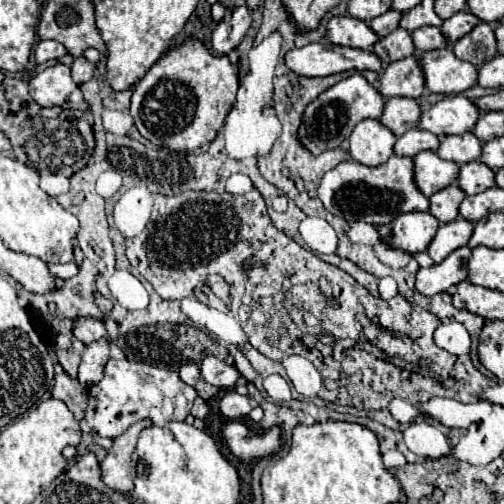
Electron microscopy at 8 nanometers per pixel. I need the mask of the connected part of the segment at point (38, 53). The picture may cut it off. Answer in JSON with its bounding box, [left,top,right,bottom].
[34,40,68,64]

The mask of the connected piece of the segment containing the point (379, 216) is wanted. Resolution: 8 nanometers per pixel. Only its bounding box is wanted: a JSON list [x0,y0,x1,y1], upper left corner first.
[318,156,430,226]

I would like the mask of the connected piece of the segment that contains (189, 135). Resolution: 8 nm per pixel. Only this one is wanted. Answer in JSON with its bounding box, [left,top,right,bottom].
[130,40,238,150]

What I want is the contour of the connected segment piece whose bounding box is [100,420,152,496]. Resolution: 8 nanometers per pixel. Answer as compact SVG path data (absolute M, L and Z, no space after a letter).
M150 420L134 422L134 426L130 426L130 430L126 430L126 434L122 434L114 440L114 446L108 450L104 462L100 464L104 484L122 492L124 496L128 496L130 490L134 488L132 478L130 478L130 458L136 448L138 434L140 434L140 430L148 428L150 424L152 424Z

